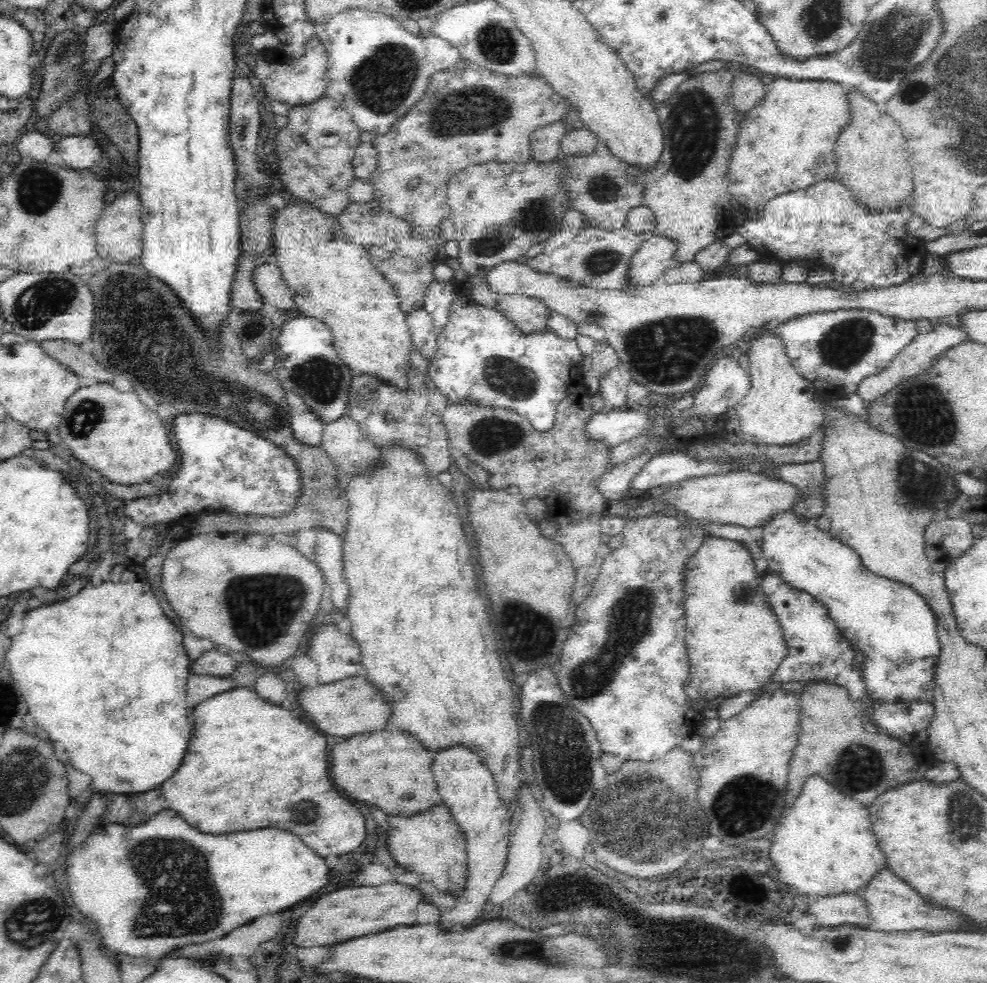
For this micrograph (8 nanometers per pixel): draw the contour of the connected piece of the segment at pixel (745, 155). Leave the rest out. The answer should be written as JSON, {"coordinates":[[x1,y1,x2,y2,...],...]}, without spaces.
{"coordinates":[[778,78,766,86,763,99,737,121,737,139,728,176,729,192,740,206,746,206,748,218,760,216,766,203,776,196,808,188,818,181,836,178,833,150,841,128,849,121,846,87,818,80,796,81]]}

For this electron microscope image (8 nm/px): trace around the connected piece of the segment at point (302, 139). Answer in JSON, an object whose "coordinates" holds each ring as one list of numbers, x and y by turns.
{"coordinates":[[330,94,315,100,312,104,293,106,287,116,288,124,279,129,274,142,280,159,280,180,295,200,309,204,322,214,338,216,351,203,347,188,356,179,351,160,361,143,361,130,351,121,350,115,336,97]]}

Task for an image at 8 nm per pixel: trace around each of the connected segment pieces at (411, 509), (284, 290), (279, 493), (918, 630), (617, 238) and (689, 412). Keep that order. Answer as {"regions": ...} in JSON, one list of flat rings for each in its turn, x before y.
{"regions":[[[381,448,380,450,380,461,378,462,378,466,374,466,368,472,364,472,364,474,354,474,352,475,352,480,350,480,350,484,348,484,348,492,346,492,346,498,349,502,348,507,348,528,346,528,346,532,344,534,343,545,342,545,342,555,344,555,344,573,346,573,346,580,348,581,348,587,350,587,350,594,348,594,348,610,346,612,346,617,350,621,351,625,351,633,349,638,355,640,358,643,360,649,360,662,362,673,365,679,371,683,371,685,380,693,380,696,383,698,385,703,389,706,390,712,389,717,387,718,388,728,393,729,398,732,406,732,407,736,412,736,416,738,418,743,422,744,426,750,430,750,434,755,432,772,437,784,437,791,440,794,441,802,444,803,450,811,452,815,453,821,460,827,462,831,463,837,465,838,465,881,463,884,460,884,460,888,452,888,451,891,446,892,452,900,454,900,454,904,452,906,438,906,436,904,436,908,438,908,438,912,440,912,440,920,438,920,438,926,440,926,440,930,442,932,450,932,454,926,458,926,458,924,468,925,472,920,475,920,481,915,481,912,484,908,484,904,486,900,488,900,488,896,492,894,493,887,496,882,498,882,500,876,502,876,506,863,507,863,507,854,509,847,510,834,512,833,513,825,515,824,513,820,513,810,512,804,516,804,518,802,518,796,520,796,520,792,522,789,522,780,520,780,520,774,522,774,522,756,520,755,520,750,522,748,522,740,520,740,520,734,518,734,518,726,516,726,516,718,514,718,514,696,512,696,512,686,504,680,504,676,502,676,502,664,500,664,500,656,498,656,498,644,494,642,494,634,492,634,492,630,490,630,490,622,488,622,488,616,486,616,486,606,484,606,484,602,480,602,480,598,464,598,464,596,470,596,470,592,474,592,476,590,476,594,474,596,478,596,478,588,476,588,476,572,474,572,474,566,470,564,470,552,468,552,468,544,466,544,466,538,464,538,464,530,462,530,462,521,460,520,460,515,458,515,458,508,456,508,455,498,452,497,449,491,449,487,442,485,440,481,435,478,430,478,426,476,426,471,424,470,424,465,413,455,413,452,408,452,403,448]],[[276,261,260,266,255,272,254,280,264,297,264,302,275,312,288,310,294,306,294,293,285,282,282,270]],[[197,414,180,416,174,428,174,436,178,440,181,464,178,472,172,476,170,490,166,494,156,494,144,498,136,498,128,502,126,515,134,522,142,525,156,523,172,523,187,516,200,516,208,513,236,512,258,513,260,515,281,515,287,513,295,498,299,495,299,476,293,460,263,438,242,428,238,428,221,418,208,420]],[[792,510,769,516,756,532,762,537,767,572,822,603,856,652,864,652,864,681,870,695,885,701,933,700,934,667,939,655,936,621,926,601,912,587,868,571,854,547,842,543,829,530,820,530,813,518,802,518]],[[584,223,580,228,568,228,563,232,558,230,550,235,542,253,528,258,527,266,546,275,568,279,576,286,608,291,626,289,626,272,630,258,642,241,640,235,632,232,626,225,608,232,608,228,586,227]],[[729,355,722,356,716,360,716,364,708,370,705,381,702,386,694,392,694,403,690,408,684,411,674,413,674,428,679,427,684,419,698,417,704,419,709,416,724,415,730,408,740,405,750,391,750,375,746,376,746,370,740,368,738,361,732,359]]]}

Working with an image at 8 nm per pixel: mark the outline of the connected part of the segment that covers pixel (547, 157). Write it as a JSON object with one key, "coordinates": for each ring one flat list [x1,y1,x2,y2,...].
{"coordinates":[[564,119,539,126,531,136,533,160,554,161,561,153,562,139,568,133,568,124]]}

